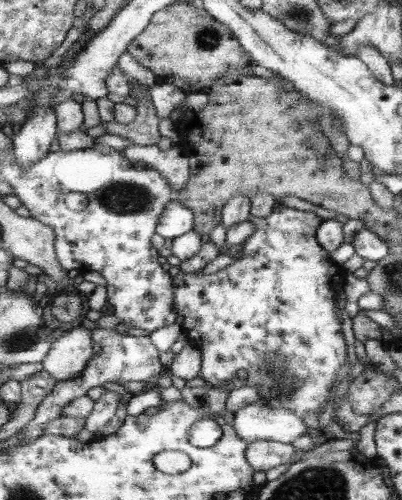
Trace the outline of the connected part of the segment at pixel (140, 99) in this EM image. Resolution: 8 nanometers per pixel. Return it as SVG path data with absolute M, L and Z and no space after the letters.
M125 74L124 76L128 78L128 84L134 91L134 96L131 97L137 100L137 107L135 108L137 110L136 118L132 122L129 122L128 124L122 124L116 122L115 120L110 122L102 122L101 120L100 123L106 124L107 133L123 136L124 138L131 140L134 145L140 146L152 146L153 144L157 145L161 138L160 133L158 132L159 118L158 115L156 114L154 105L151 103L149 88L147 88L144 85L139 85L139 83L136 80L128 77Z

